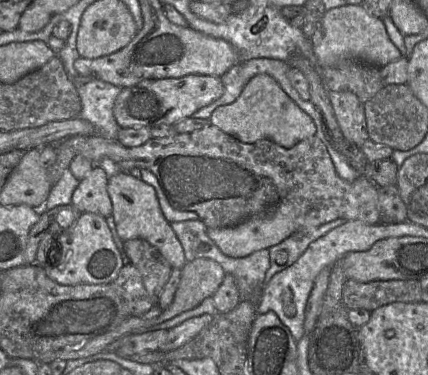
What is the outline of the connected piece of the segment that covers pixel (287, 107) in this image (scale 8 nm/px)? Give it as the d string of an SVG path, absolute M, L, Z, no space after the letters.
M267 74L252 77L245 84L240 96L233 103L215 109L209 121L224 133L247 144L268 139L282 147L291 148L316 134L312 118L298 107L273 77Z

